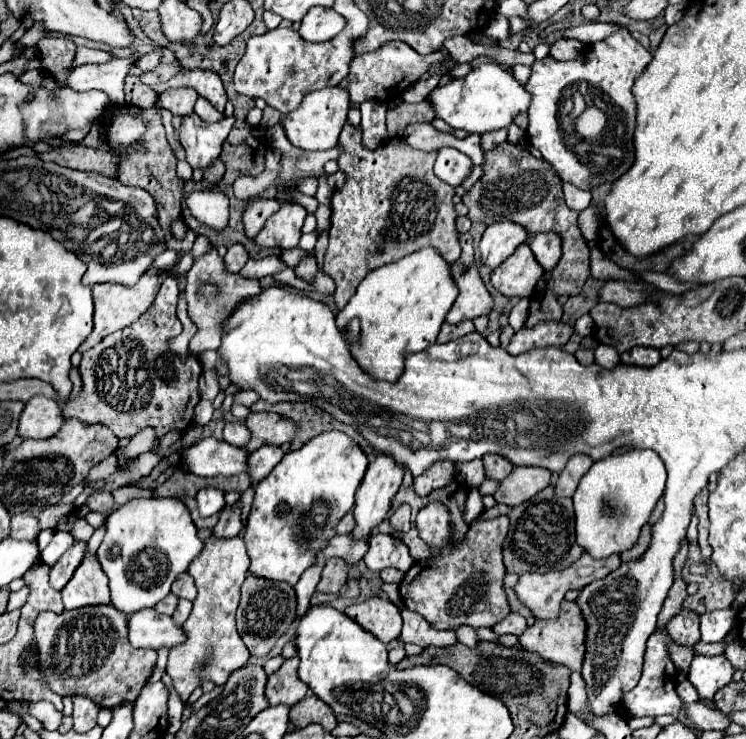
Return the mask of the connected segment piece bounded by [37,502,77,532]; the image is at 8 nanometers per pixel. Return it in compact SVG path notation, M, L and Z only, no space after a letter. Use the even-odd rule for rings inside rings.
M67 502L67 504L57 504L57 506L49 506L45 508L37 518L39 518L39 524L41 524L41 532L43 530L53 530L57 526L57 520L61 516L67 516L71 512L75 512L75 504L73 502Z

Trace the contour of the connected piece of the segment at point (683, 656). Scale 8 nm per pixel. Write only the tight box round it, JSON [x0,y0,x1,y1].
[669,644,693,670]

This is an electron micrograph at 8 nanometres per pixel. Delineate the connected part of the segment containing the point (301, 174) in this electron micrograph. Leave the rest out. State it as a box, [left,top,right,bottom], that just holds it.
[267,124,341,204]

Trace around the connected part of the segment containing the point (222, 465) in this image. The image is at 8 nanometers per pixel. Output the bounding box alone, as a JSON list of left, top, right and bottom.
[181,438,247,476]

